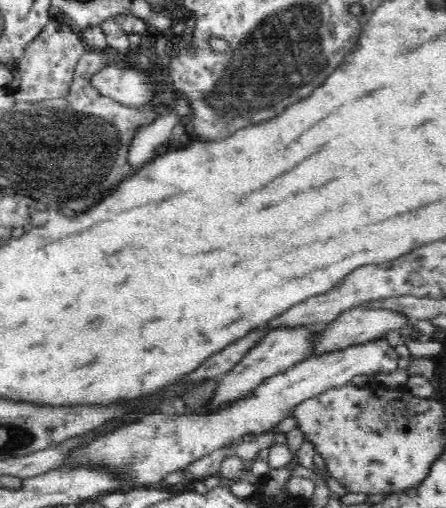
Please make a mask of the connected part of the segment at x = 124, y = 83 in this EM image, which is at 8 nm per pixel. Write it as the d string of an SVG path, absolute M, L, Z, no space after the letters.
M119 65L99 68L88 78L88 84L103 96L107 96L125 108L144 108L153 104L156 83L144 72Z

